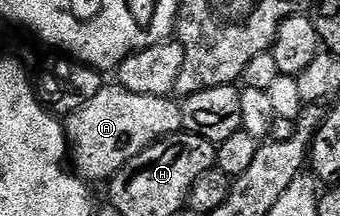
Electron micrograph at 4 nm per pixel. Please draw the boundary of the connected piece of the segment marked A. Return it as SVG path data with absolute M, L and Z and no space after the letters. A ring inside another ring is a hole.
M112 83L98 91L86 107L78 107L78 111L67 114L66 132L80 164L79 176L89 183L111 182L118 171L125 169L149 145L181 132L184 120L180 105L172 100L171 96L134 95L134 91L126 91Z

